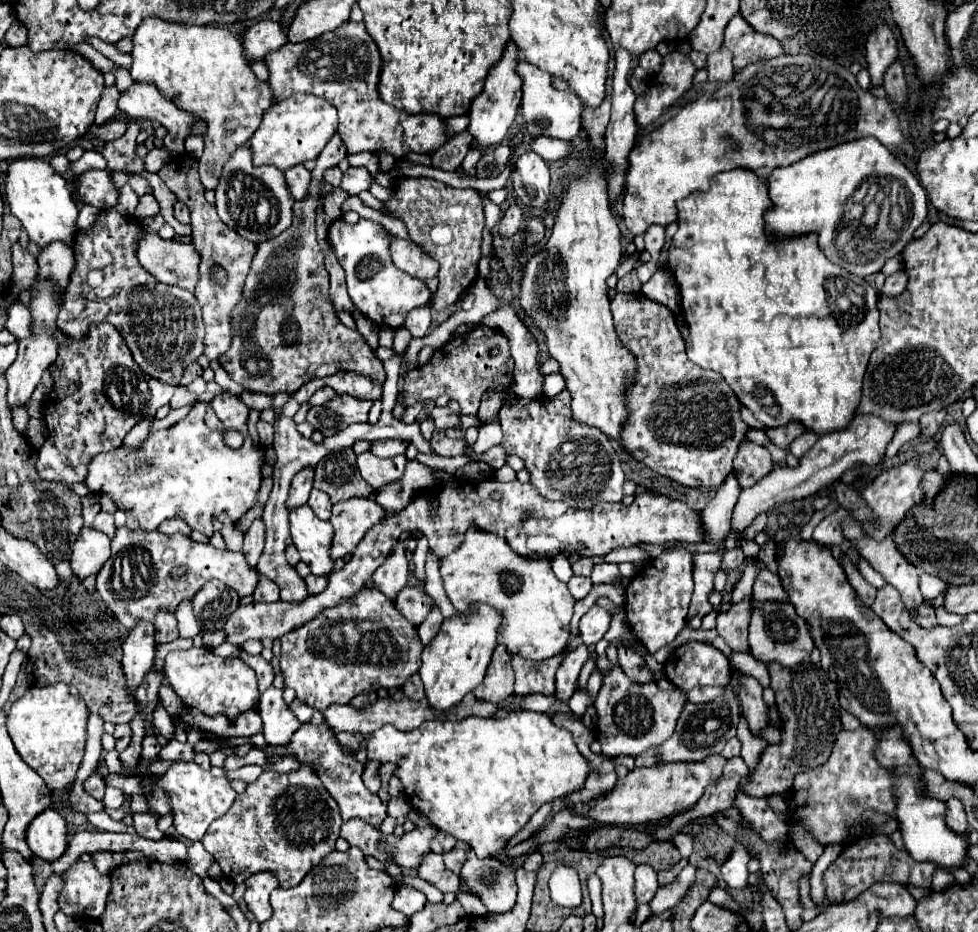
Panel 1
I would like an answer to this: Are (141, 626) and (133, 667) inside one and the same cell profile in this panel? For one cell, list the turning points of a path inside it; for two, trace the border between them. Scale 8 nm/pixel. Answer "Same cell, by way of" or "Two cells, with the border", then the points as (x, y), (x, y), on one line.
Same cell, by way of (139, 657), (138, 667)

